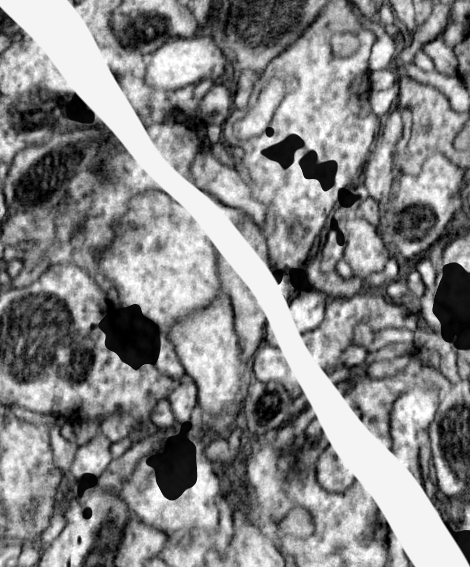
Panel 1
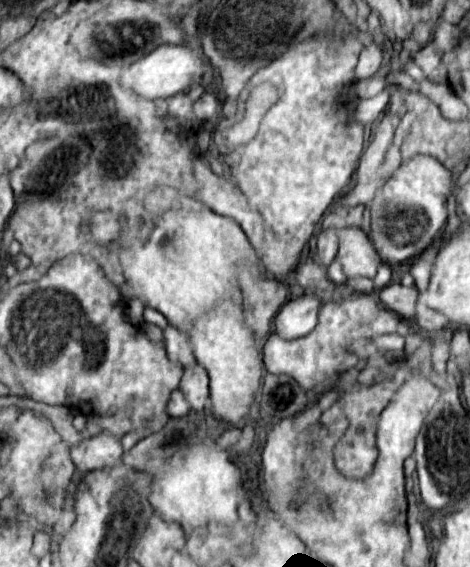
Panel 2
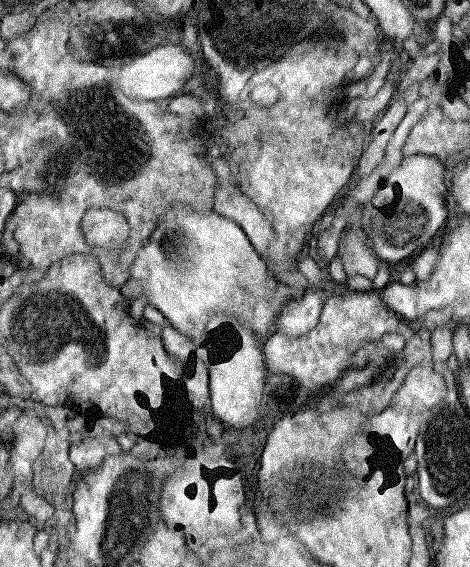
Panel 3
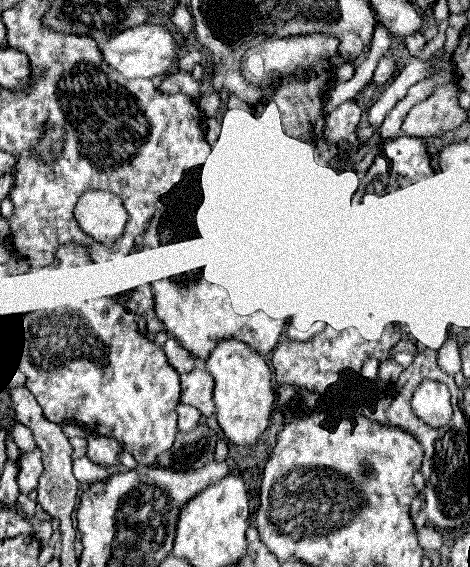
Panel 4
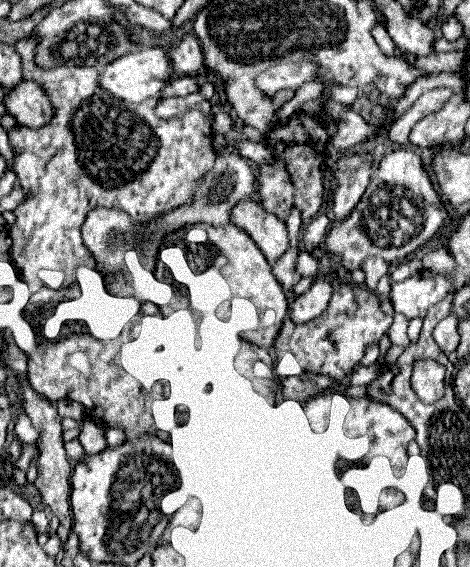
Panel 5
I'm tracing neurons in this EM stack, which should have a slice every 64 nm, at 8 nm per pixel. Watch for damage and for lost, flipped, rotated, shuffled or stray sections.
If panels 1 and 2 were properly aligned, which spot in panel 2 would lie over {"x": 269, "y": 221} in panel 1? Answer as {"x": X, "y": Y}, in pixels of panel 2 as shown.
{"x": 257, "y": 230}

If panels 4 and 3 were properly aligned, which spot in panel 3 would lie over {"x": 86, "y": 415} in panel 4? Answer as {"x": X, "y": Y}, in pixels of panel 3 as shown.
{"x": 81, "y": 397}

